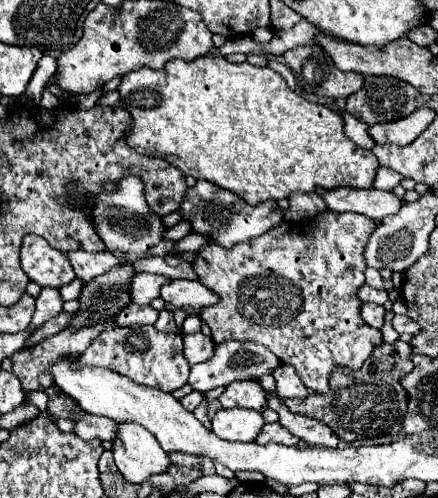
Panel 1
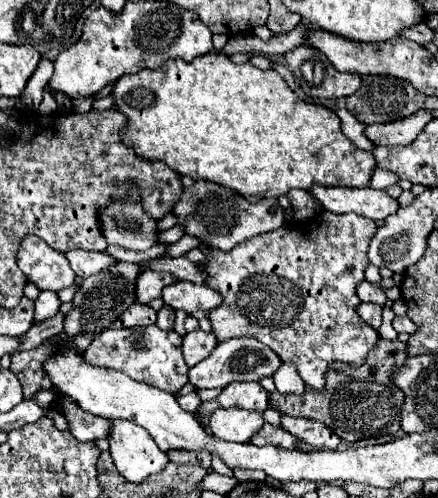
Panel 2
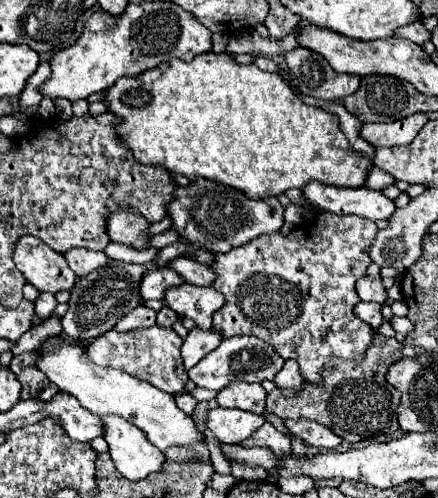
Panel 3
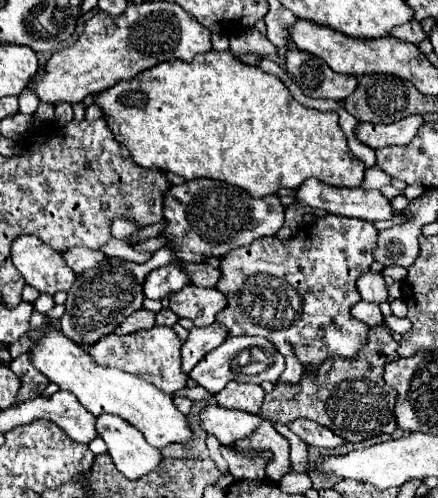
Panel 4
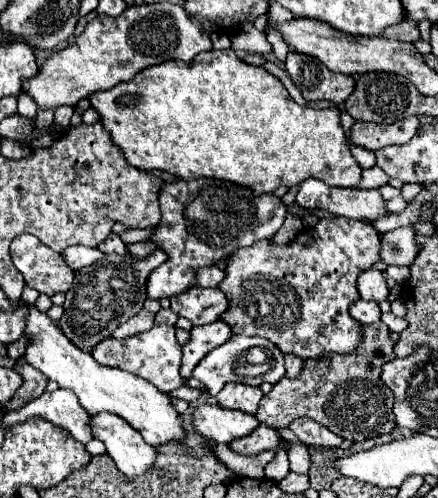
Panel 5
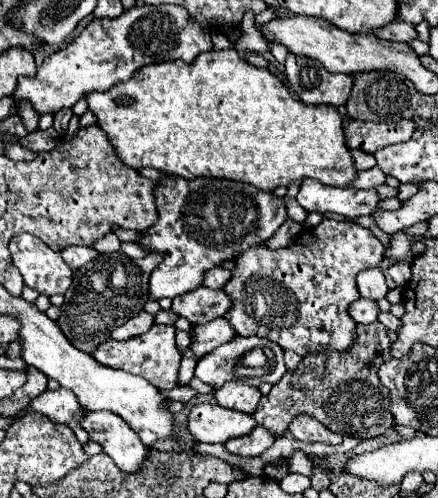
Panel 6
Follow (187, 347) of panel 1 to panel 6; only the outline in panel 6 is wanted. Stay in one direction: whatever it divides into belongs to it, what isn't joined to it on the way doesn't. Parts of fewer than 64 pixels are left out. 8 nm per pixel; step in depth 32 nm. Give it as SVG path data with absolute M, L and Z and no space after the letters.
M216 318L216 320L208 322L208 324L194 326L192 342L184 350L184 356L182 356L180 384L186 386L190 382L190 378L194 376L194 366L202 356L206 356L208 352L212 352L214 348L218 348L220 344L224 344L224 342L228 342L232 338L234 338L234 330L224 318Z

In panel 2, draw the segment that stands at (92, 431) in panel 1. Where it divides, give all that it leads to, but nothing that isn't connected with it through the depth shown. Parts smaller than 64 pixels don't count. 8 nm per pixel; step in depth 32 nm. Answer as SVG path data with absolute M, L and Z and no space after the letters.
M68 396L62 398L62 414L70 422L70 432L74 438L78 438L82 442L108 440L108 428L112 428L110 420L92 416L88 412L80 410L80 406Z

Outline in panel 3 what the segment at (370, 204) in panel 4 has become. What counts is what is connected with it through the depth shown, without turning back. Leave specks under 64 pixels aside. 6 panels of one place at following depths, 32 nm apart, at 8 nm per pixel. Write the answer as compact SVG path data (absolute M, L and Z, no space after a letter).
M312 180L312 184L304 186L302 192L308 202L320 210L334 214L356 214L374 222L388 220L396 210L394 200L386 198L384 192L370 188L328 188Z

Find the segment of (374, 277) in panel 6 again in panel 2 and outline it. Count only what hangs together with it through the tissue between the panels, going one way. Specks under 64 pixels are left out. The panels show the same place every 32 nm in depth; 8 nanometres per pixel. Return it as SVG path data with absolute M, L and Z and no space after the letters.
M370 282L358 284L358 298L360 298L362 302L374 302L374 304L380 304L380 306L384 306L384 304L388 302L386 292L384 292L382 288L372 286Z

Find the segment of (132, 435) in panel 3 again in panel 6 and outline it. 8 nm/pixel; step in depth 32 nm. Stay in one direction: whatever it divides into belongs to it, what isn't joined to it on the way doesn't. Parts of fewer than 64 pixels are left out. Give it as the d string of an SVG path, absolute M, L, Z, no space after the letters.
M88 412L82 426L88 430L90 440L104 446L104 452L114 460L114 464L128 474L144 470L152 448L142 444L140 436L114 412Z

